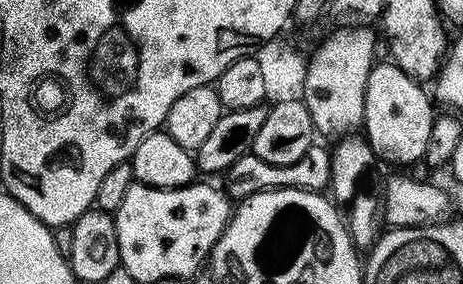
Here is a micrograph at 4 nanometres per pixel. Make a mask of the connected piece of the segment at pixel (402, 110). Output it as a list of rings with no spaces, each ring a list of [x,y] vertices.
[[[378,61],[370,70],[365,88],[363,134],[380,161],[411,166],[425,156],[435,119],[430,95],[394,62]]]

